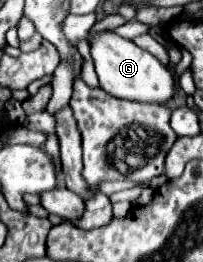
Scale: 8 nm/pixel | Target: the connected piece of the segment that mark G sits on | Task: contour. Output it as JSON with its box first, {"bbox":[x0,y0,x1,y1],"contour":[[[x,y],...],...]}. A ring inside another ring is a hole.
{"bbox":[91,32,175,104],"contour":[[[101,32],[91,42],[91,56],[99,76],[99,86],[115,98],[167,104],[175,94],[175,80],[167,66],[163,66],[151,52],[139,48],[131,40],[125,40],[113,32]]]}

